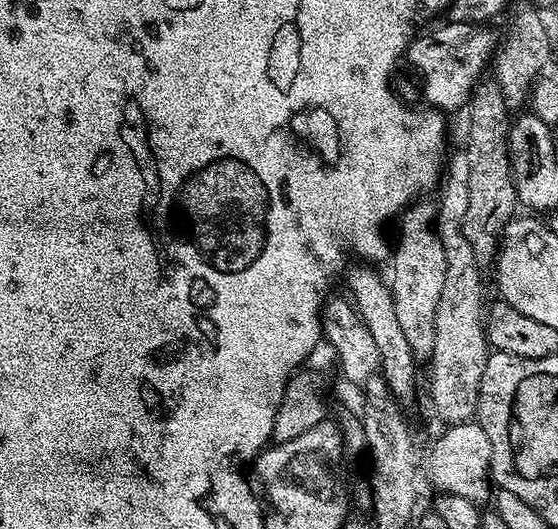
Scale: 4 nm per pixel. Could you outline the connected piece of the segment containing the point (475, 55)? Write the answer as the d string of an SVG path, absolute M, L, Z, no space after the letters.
M443 22L432 32L416 35L407 45L405 60L419 71L423 79L423 96L428 105L436 110L450 114L454 108L461 109L471 98L475 85L484 79L489 65L497 52L497 36L491 28L483 24L465 22Z

